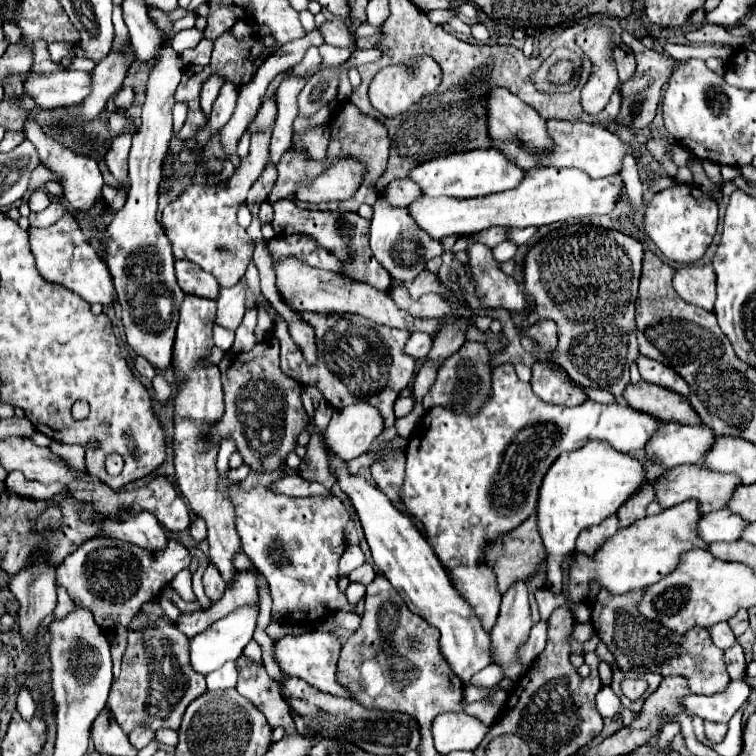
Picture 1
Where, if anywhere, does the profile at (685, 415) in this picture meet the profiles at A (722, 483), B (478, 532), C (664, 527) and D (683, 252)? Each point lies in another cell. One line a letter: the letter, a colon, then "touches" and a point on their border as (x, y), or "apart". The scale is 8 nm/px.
A: apart
B: touches (642, 410)
C: apart
D: apart

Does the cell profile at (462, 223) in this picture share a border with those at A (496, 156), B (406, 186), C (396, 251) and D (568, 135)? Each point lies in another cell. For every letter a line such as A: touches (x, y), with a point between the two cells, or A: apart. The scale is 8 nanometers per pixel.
A: touches (479, 196)
B: touches (415, 200)
C: touches (420, 227)
D: touches (576, 168)

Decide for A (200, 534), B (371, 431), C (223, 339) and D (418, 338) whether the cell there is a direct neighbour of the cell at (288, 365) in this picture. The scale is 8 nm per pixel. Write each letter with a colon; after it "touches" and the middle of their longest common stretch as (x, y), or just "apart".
A: apart
B: touches (378, 410)
C: apart
D: touches (404, 349)

